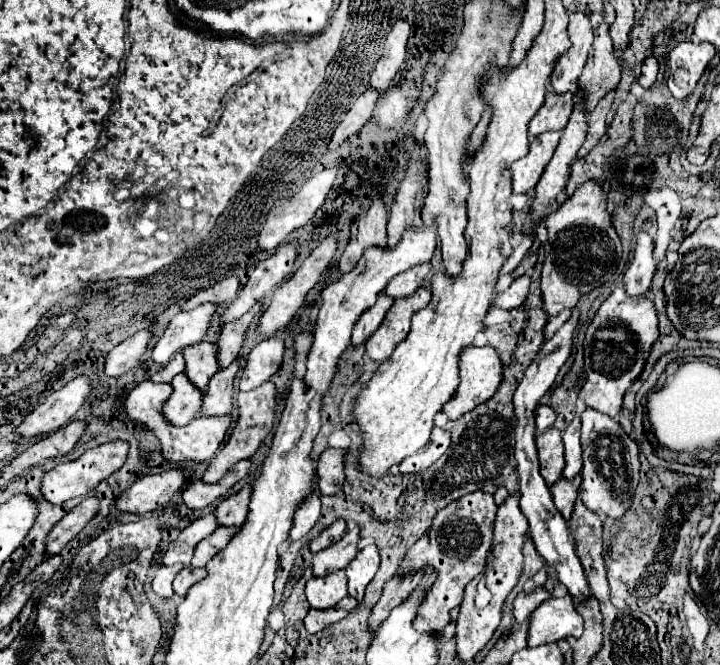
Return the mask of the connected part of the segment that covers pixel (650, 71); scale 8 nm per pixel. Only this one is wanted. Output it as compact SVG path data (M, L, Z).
M647 57L647 59L643 61L643 65L641 65L641 75L639 75L637 83L639 83L641 87L649 89L649 87L655 83L655 79L657 79L657 71L659 71L657 59L655 59L655 57Z

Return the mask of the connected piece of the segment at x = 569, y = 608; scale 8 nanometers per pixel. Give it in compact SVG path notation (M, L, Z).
M571 595L551 597L541 603L529 621L529 647L543 643L557 643L567 637L579 637L583 633L583 619L577 615Z

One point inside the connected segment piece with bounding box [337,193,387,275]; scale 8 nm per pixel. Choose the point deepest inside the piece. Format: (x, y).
(368, 230)

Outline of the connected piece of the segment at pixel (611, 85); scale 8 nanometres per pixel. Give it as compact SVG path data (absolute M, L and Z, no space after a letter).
M605 3L605 23L599 25L593 47L589 51L587 65L583 69L581 81L579 81L579 95L585 91L585 99L589 99L589 109L593 111L595 105L619 85L621 79L621 67L617 59L613 57L613 45L609 39L609 23L613 21L615 11L609 3Z

